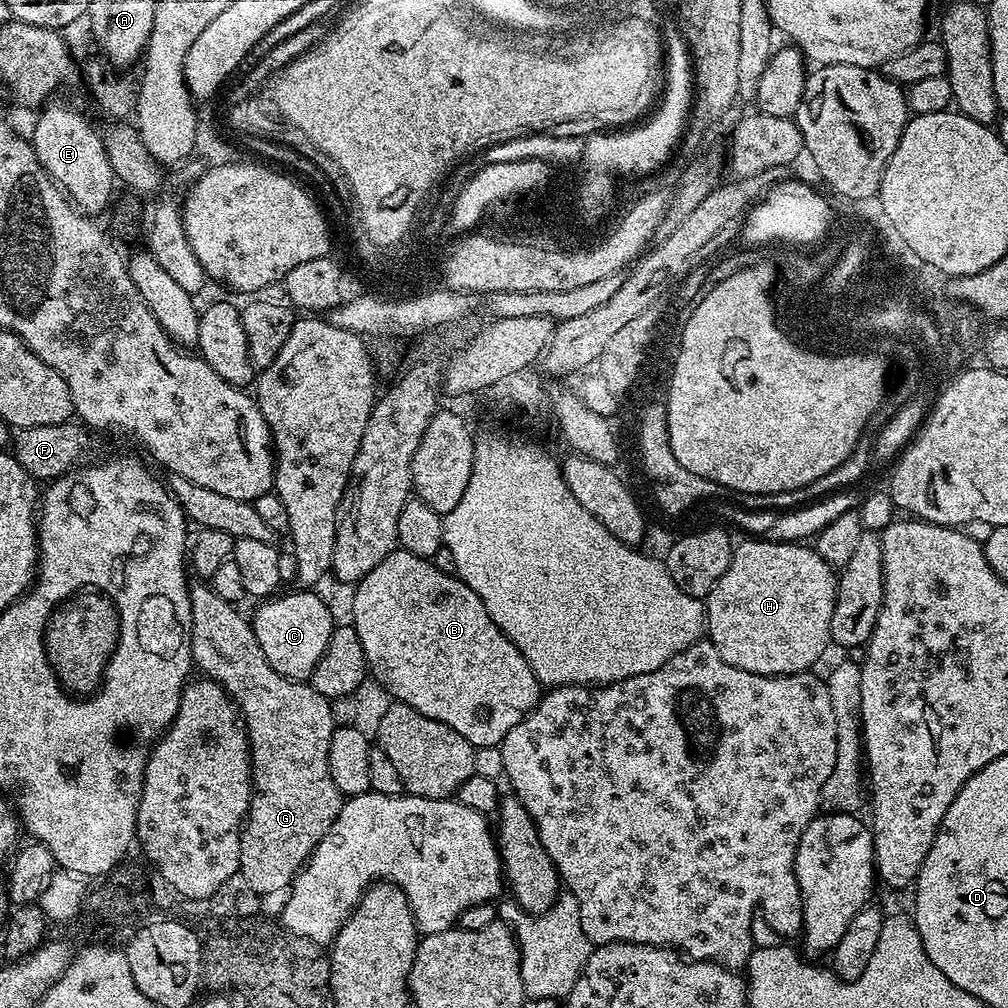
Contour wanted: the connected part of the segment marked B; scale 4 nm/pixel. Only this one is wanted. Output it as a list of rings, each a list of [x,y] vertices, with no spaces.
[[[403,550],[391,552],[366,578],[355,585],[350,623],[362,641],[371,679],[380,684],[393,701],[414,706],[426,718],[434,718],[462,734],[477,750],[495,749],[536,707],[542,695],[540,679],[522,658],[518,646],[494,626],[482,598],[451,572],[438,570],[427,556]]]

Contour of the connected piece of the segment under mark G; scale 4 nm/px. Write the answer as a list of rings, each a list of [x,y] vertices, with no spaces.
[[[196,582],[191,585],[193,665],[197,669],[201,668],[204,671],[201,673],[207,679],[220,683],[224,691],[235,700],[236,707],[240,709],[240,716],[244,719],[244,729],[248,732],[248,750],[252,754],[252,801],[248,807],[248,815],[245,816],[240,830],[239,873],[244,876],[246,882],[250,882],[254,890],[261,894],[267,894],[267,892],[276,892],[279,888],[287,889],[291,885],[296,878],[296,873],[304,867],[304,863],[307,862],[312,851],[318,846],[318,842],[322,842],[326,830],[330,830],[334,818],[338,818],[342,797],[338,786],[334,786],[334,778],[330,778],[330,766],[328,765],[330,762],[330,738],[337,725],[334,717],[332,717],[331,700],[327,700],[325,696],[318,694],[318,690],[314,690],[311,683],[286,678],[282,674],[278,674],[278,670],[274,670],[274,666],[270,666],[270,662],[266,662],[266,654],[262,654],[262,646],[258,646],[258,638],[254,638],[254,630],[249,617],[247,615],[243,616],[238,609],[239,607],[236,604],[226,602],[226,598],[218,598],[218,594],[214,594],[214,590],[207,583]]]

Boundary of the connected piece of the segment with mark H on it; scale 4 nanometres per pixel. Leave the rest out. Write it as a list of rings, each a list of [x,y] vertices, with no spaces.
[[[744,538],[732,550],[730,566],[726,566],[726,574],[718,578],[714,590],[706,597],[706,636],[712,641],[713,646],[722,654],[722,662],[730,662],[730,666],[738,666],[738,670],[746,670],[750,674],[763,676],[789,676],[815,669],[815,664],[824,656],[824,651],[832,644],[830,634],[830,618],[834,618],[834,602],[836,601],[837,573],[825,562],[815,547],[804,542],[784,543],[782,541],[765,540],[761,538]]]

